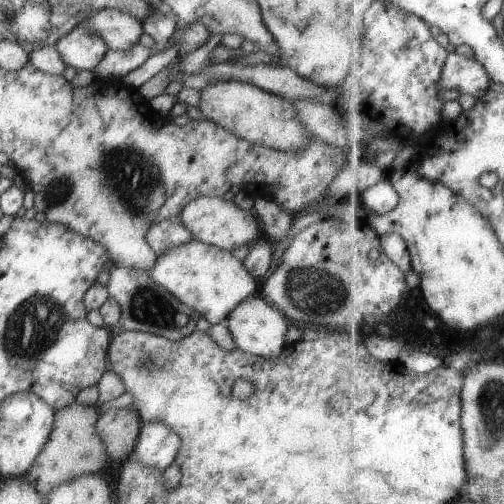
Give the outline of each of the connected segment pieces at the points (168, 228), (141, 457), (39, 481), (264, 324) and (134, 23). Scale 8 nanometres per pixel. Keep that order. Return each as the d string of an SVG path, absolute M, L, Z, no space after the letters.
M172 217L154 222L148 228L145 237L146 242L158 256L168 252L174 246L188 244L193 239L192 233L182 224L181 220Z
M162 421L142 423L132 456L148 468L165 470L175 462L182 440Z
M74 401L70 406L55 411L55 413L54 430L52 430L46 446L42 448L42 452L38 454L34 464L26 474L27 480L30 480L34 484L34 488L40 494L44 494L46 498L50 496L50 492L58 484L68 482L68 480L82 476L82 474L94 474L102 470L107 463L106 461L109 460L106 446L96 432L96 421L100 413L99 407Z
M260 293L254 294L242 300L228 314L228 330L234 337L238 349L262 358L276 358L286 348L286 331L290 326L287 318L271 305Z
M116 9L94 10L81 24L98 34L109 49L118 50L130 50L136 46L145 31L142 21Z

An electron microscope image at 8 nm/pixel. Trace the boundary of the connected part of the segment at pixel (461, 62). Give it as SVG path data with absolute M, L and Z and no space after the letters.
M454 52L450 53L440 88L457 89L462 94L471 94L479 100L488 94L492 81L490 71L477 58L468 58Z

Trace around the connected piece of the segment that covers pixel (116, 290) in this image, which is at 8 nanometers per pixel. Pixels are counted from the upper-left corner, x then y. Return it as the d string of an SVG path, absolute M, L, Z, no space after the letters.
M126 266L109 269L108 292L120 304L123 331L142 331L180 342L196 330L200 314L170 294L169 290L156 284L147 271Z

